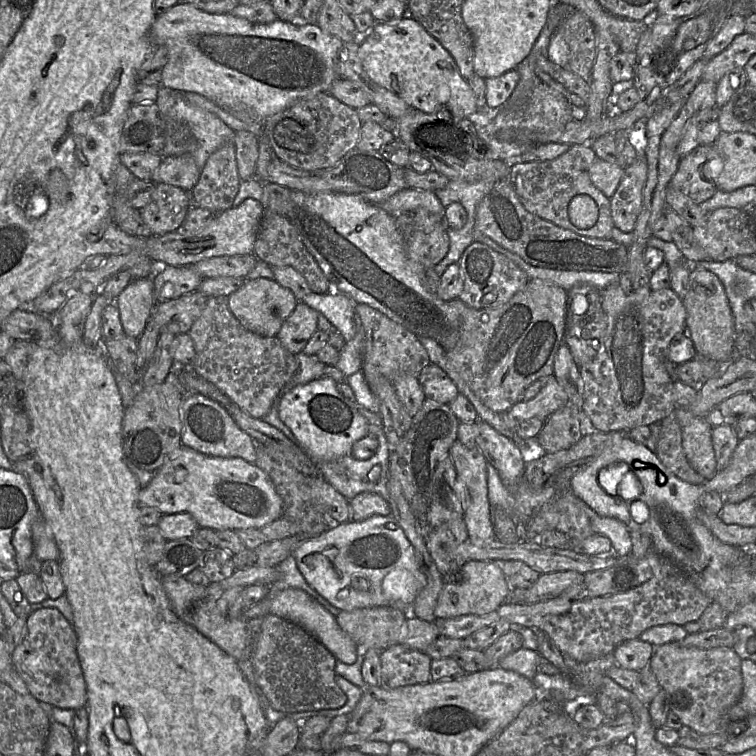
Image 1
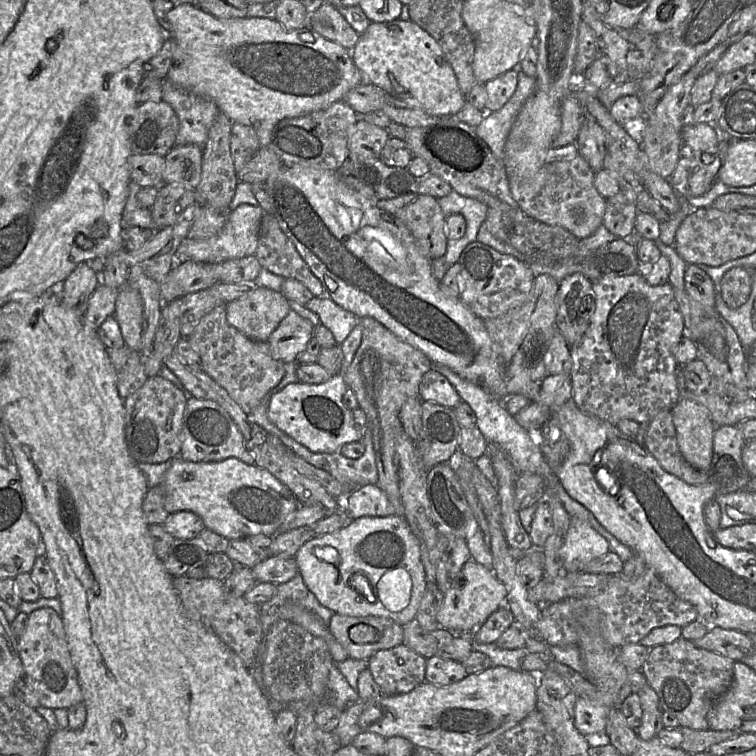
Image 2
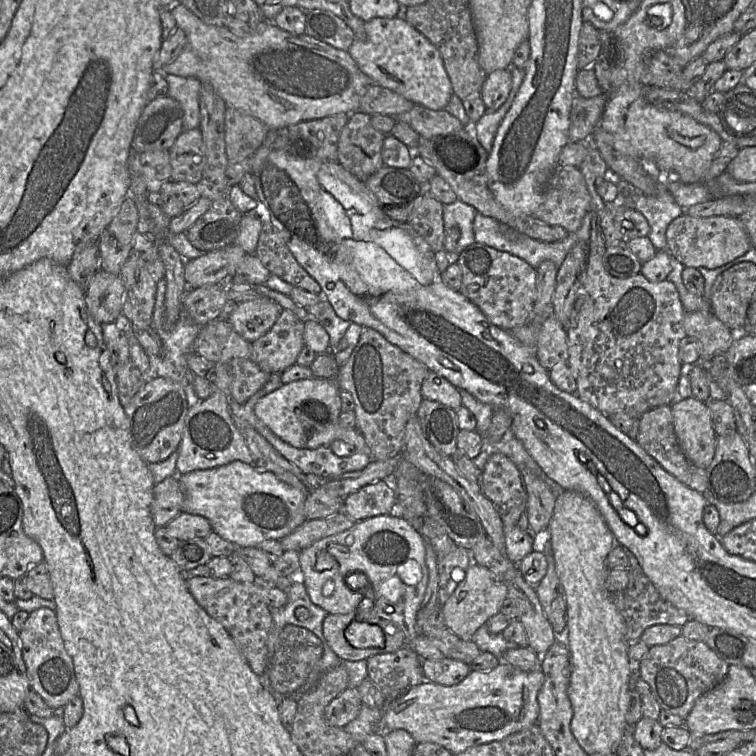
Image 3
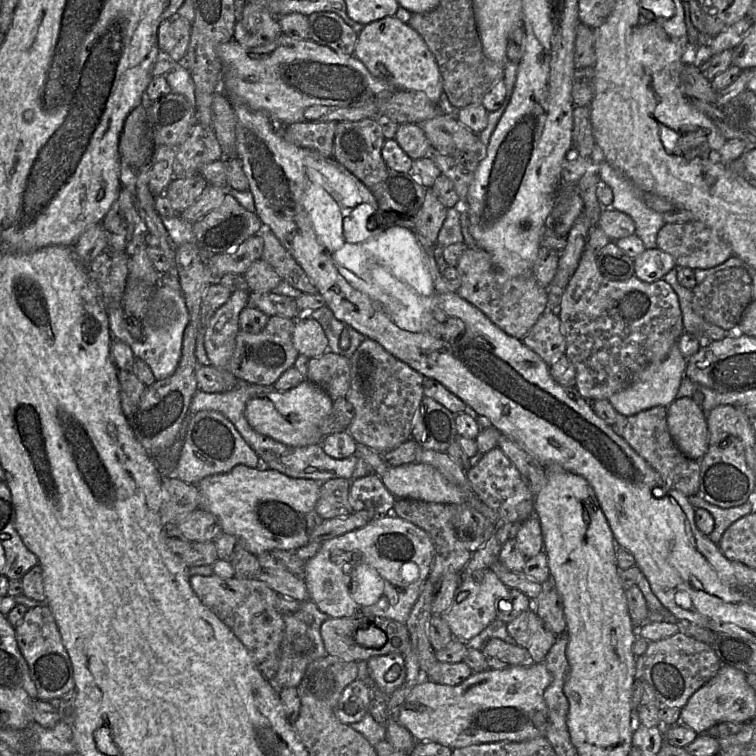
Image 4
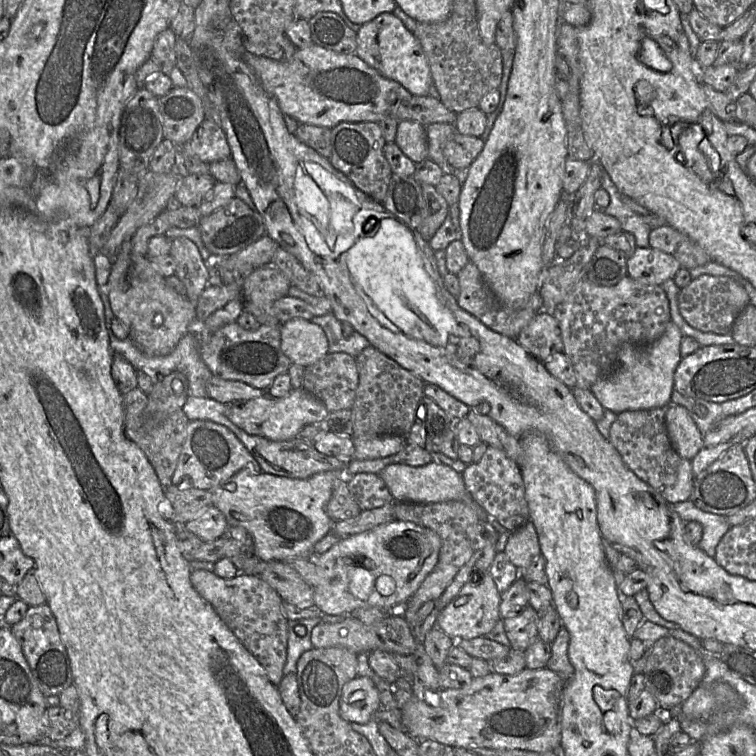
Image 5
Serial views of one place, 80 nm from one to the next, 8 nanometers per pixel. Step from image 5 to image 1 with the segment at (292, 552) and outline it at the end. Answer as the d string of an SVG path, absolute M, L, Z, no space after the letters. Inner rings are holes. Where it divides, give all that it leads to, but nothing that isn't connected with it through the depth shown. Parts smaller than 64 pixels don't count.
M182 445L164 465L162 465L148 485L139 491L141 507L150 506L163 515L180 512L190 513L198 525L212 530L260 529L282 517L283 502L277 494L270 477L256 464L248 463L240 457L215 457L200 453Z

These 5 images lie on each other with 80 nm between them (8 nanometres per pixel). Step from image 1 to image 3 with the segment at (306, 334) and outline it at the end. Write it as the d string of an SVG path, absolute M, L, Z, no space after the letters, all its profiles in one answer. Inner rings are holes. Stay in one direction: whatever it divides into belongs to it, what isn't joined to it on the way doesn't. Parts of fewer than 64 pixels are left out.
M283 309L273 327L251 343L251 360L270 374L282 373L296 364L304 347L304 322Z

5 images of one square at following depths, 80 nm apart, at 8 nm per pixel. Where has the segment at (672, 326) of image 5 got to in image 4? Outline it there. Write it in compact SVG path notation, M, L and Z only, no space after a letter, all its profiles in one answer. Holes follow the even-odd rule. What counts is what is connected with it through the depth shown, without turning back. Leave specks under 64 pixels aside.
M674 344L663 361L651 364L642 370L631 385L613 394L608 399L609 403L619 414L626 417L657 406L668 407L676 399L681 381L685 377L686 361L678 344Z

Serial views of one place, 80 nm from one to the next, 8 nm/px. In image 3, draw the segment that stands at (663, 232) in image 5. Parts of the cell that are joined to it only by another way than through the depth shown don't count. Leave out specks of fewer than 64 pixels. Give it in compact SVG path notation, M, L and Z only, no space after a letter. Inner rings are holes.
M683 214L666 230L667 251L684 267L715 269L745 255L751 248L750 238L739 217L692 217Z

